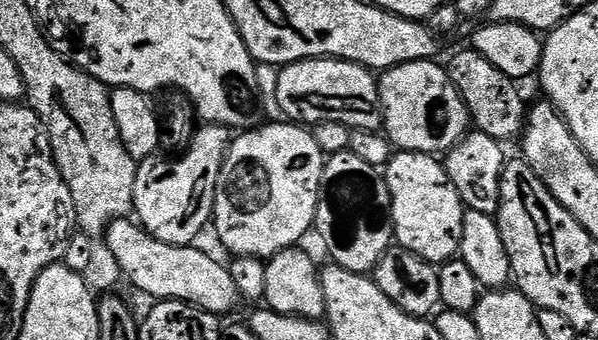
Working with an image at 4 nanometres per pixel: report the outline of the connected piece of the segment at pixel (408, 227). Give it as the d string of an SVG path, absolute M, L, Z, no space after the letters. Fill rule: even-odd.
M398 151L385 165L384 176L390 192L394 241L436 266L455 260L462 247L464 206L456 187L448 179L445 164L428 153Z

